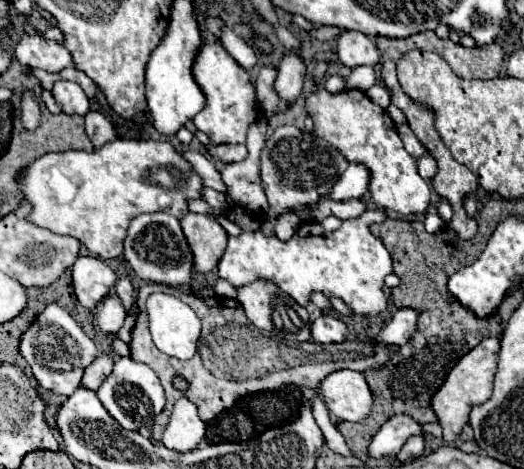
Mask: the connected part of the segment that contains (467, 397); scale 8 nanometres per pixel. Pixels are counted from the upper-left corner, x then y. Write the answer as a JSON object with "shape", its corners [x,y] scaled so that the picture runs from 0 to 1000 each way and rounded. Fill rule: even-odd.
{"shape":[[[924,723],[912,740],[893,748],[859,791],[851,804],[851,817],[828,838],[824,872],[847,915],[847,940],[866,945],[882,919],[882,910],[893,902],[893,885],[901,868],[920,864],[939,842],[939,812],[947,795],[947,765],[954,748],[954,723]]]}

